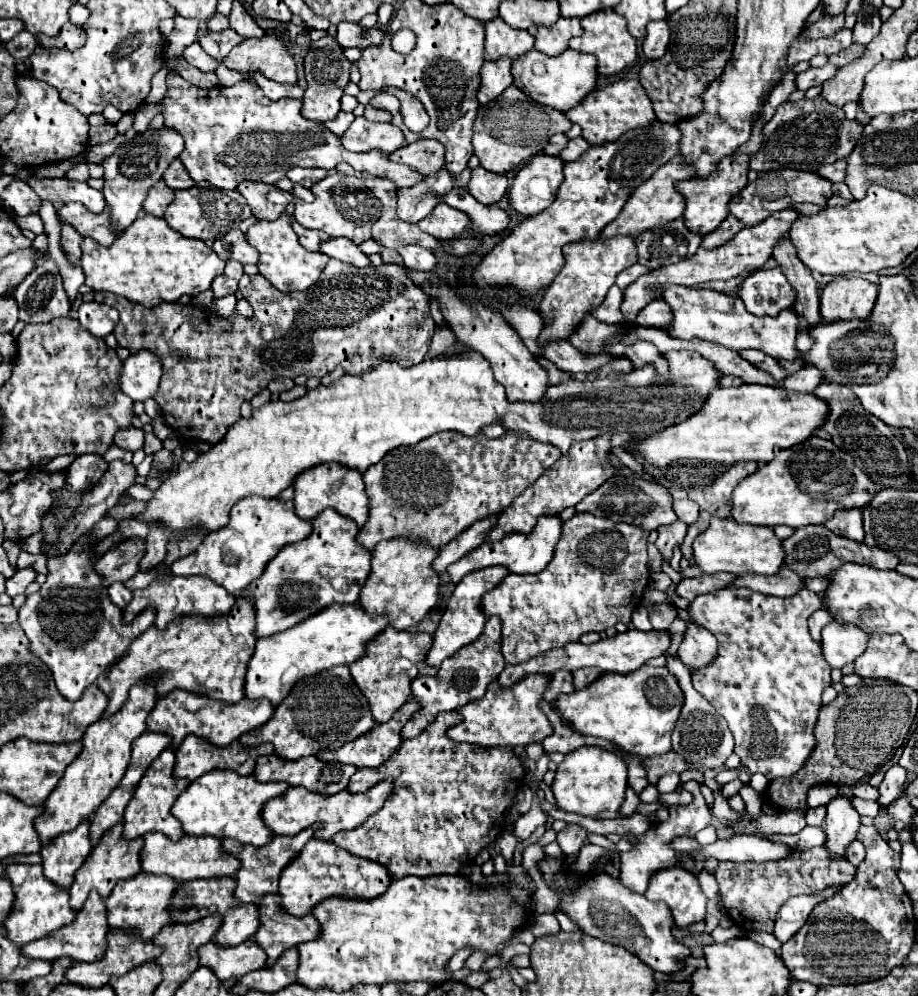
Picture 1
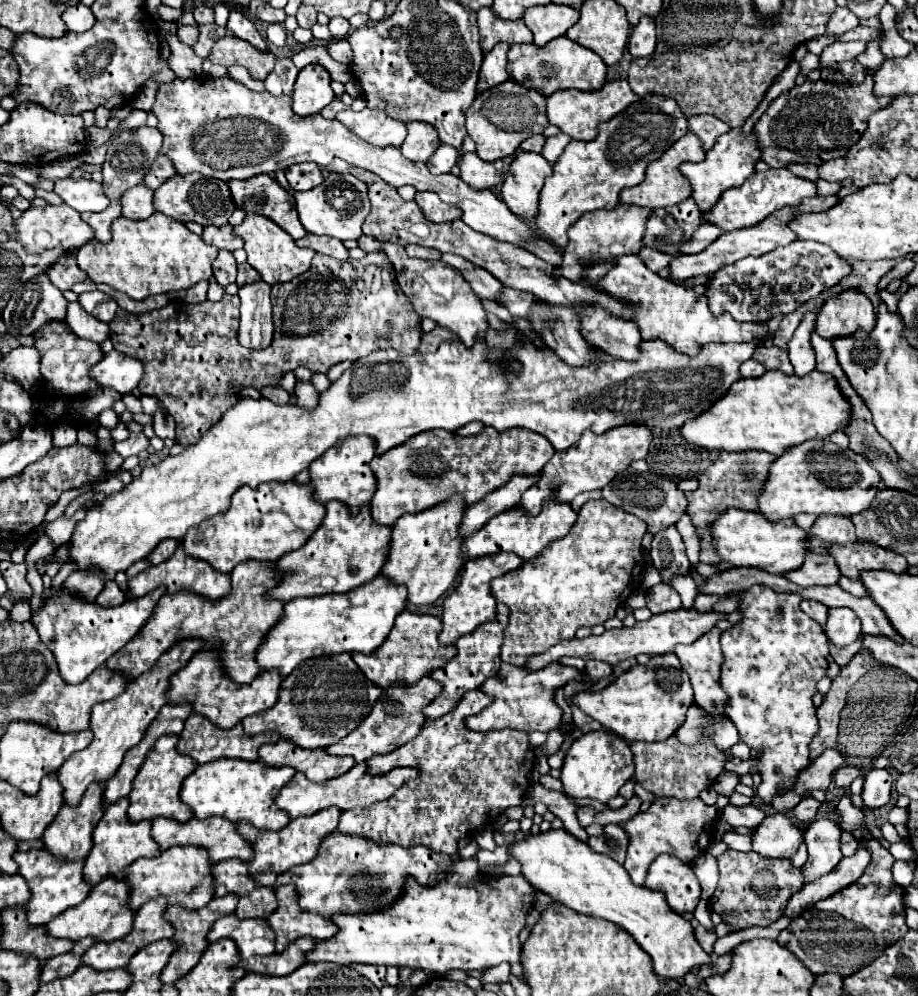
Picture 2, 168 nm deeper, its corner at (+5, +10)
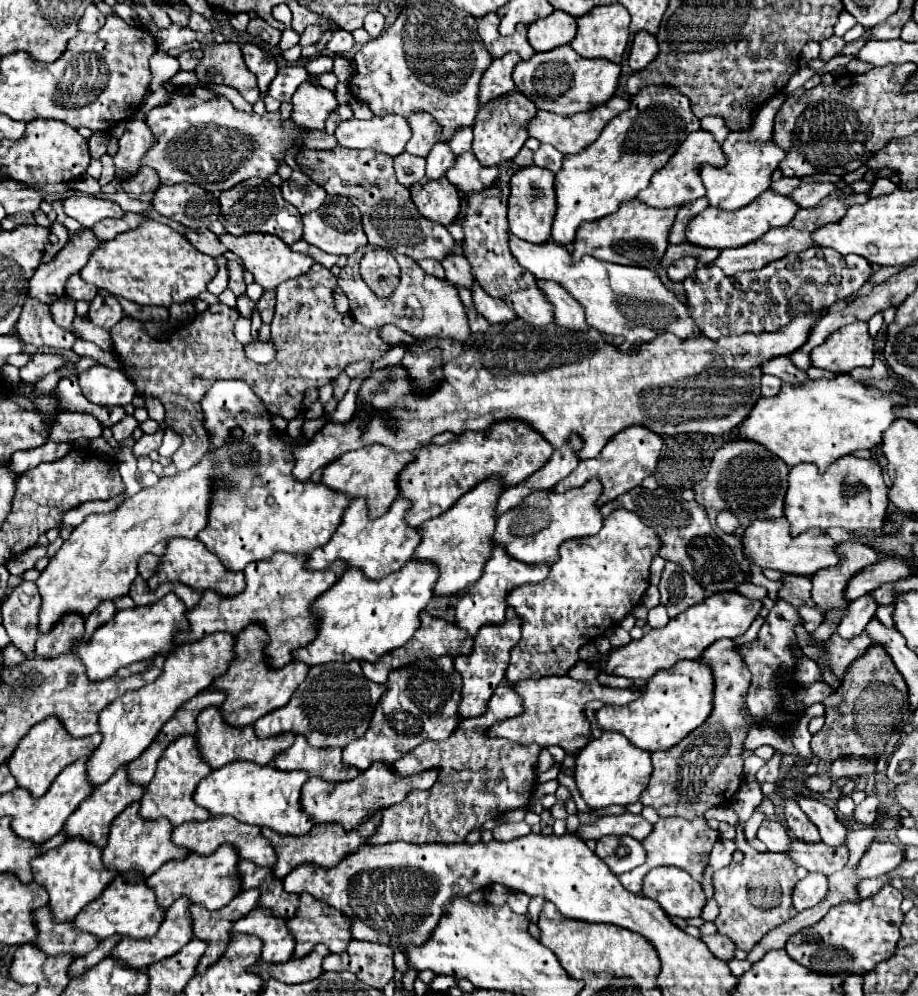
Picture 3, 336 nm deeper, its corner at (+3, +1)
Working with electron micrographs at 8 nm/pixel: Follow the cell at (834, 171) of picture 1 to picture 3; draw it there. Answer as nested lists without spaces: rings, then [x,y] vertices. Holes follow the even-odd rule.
[[[786,177],[771,183],[771,188],[782,195],[789,195],[794,190],[794,187],[796,187],[796,181]]]

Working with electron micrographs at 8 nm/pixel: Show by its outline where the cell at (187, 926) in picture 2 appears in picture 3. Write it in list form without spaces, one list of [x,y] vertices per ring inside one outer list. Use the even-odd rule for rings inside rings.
[[[258,889],[242,891],[228,905],[216,911],[208,911],[202,905],[190,905],[194,937],[202,939],[208,945],[204,957],[196,967],[196,973],[204,973],[204,969],[208,969],[218,961],[218,957],[226,949],[226,943],[230,941],[230,929],[234,921],[238,921],[256,907],[258,895],[260,895]]]

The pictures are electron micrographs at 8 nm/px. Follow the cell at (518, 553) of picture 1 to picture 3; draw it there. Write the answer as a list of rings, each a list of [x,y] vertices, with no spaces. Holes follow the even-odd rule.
[[[592,479],[588,481],[586,485],[582,485],[580,489],[568,489],[564,493],[550,493],[550,491],[536,491],[532,495],[528,495],[522,503],[524,505],[518,505],[514,509],[510,509],[508,513],[504,513],[498,523],[496,523],[496,529],[492,533],[492,543],[502,547],[512,559],[518,559],[526,565],[552,565],[558,561],[558,545],[562,541],[568,541],[568,539],[580,539],[580,537],[588,537],[588,535],[594,535],[600,531],[602,527],[602,517],[598,513],[598,507],[596,507],[596,499],[600,497],[600,481]]]

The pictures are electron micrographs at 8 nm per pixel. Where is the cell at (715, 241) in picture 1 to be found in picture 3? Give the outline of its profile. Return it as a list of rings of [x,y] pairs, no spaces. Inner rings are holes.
[[[682,257],[668,267],[668,277],[674,281],[682,281],[684,277],[688,277],[688,273],[692,273],[692,269],[698,269],[698,263],[700,261],[694,257]]]

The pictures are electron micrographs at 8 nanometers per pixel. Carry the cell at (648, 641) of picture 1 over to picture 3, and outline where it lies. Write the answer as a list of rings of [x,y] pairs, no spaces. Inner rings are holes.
[[[738,593],[712,595],[702,605],[694,605],[680,613],[680,617],[670,619],[666,627],[650,629],[650,633],[646,633],[642,639],[638,641],[634,639],[624,647],[612,647],[606,657],[598,653],[592,659],[592,665],[604,673],[648,681],[658,669],[670,669],[680,659],[698,659],[702,651],[718,639],[744,635],[746,629],[756,619],[760,607],[762,607],[760,601],[752,601]]]

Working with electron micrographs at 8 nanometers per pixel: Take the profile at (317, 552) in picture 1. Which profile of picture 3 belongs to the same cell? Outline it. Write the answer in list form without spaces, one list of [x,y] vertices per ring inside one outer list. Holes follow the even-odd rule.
[[[354,499],[348,505],[348,509],[344,511],[342,523],[334,531],[332,539],[326,545],[312,551],[306,567],[308,569],[328,569],[328,565],[332,565],[334,561],[344,561],[348,567],[362,569],[364,577],[368,577],[372,581],[384,579],[386,575],[398,571],[412,559],[412,553],[414,553],[416,545],[420,543],[418,531],[404,521],[404,513],[408,511],[408,507],[410,507],[410,503],[406,499],[396,499],[390,505],[386,515],[382,515],[378,519],[368,519],[366,501]]]

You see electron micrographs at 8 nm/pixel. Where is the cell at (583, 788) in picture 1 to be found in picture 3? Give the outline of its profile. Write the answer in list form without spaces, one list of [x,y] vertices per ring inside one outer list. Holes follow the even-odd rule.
[[[602,731],[600,739],[592,739],[580,749],[574,767],[576,787],[590,809],[604,809],[610,805],[630,805],[640,799],[652,773],[650,753],[628,743],[628,739],[616,731]]]

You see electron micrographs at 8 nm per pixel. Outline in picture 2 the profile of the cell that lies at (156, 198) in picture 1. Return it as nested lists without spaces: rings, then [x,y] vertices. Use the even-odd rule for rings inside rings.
[[[144,184],[130,188],[130,192],[124,192],[120,198],[122,216],[130,220],[146,220],[154,212],[152,196],[154,196],[154,190],[146,188]]]

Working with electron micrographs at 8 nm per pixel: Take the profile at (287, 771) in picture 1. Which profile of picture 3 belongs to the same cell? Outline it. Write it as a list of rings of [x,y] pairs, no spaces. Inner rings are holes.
[[[296,735],[292,747],[274,757],[274,767],[280,771],[304,771],[308,777],[320,777],[328,783],[350,781],[358,777],[358,769],[340,761],[342,749],[314,749],[306,743],[304,735]]]

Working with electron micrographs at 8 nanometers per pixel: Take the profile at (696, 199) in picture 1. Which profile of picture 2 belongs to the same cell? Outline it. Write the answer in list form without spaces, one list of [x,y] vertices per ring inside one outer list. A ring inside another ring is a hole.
[[[732,128],[730,132],[722,134],[718,138],[718,142],[714,144],[714,148],[710,148],[706,152],[706,160],[704,162],[684,162],[680,166],[680,172],[690,180],[692,184],[692,198],[696,200],[700,212],[710,210],[718,198],[722,196],[724,190],[728,188],[736,188],[742,182],[746,182],[746,178],[750,178],[756,172],[756,162],[760,160],[760,148],[758,148],[758,138],[754,134],[744,134],[742,128]]]

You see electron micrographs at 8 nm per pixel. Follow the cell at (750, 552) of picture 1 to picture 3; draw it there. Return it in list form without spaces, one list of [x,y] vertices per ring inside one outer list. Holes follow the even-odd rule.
[[[784,519],[752,521],[752,525],[748,525],[742,535],[742,553],[746,555],[748,561],[752,561],[762,569],[770,567],[780,573],[792,573],[792,575],[804,575],[804,577],[812,577],[818,569],[838,563],[838,557],[832,551],[834,545],[836,543],[822,529],[808,529],[792,537],[788,531],[788,521]]]

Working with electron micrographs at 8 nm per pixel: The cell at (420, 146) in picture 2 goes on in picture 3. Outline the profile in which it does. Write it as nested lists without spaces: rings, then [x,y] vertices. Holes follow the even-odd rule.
[[[414,113],[408,117],[408,125],[412,129],[412,139],[406,145],[406,151],[418,157],[426,157],[438,141],[442,141],[442,129],[428,113]]]

